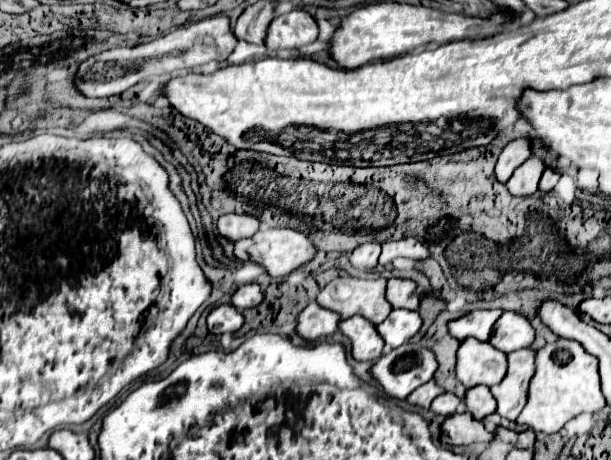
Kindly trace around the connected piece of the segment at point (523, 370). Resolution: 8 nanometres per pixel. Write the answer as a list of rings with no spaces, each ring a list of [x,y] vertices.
[[[529,347],[513,351],[507,355],[507,361],[507,375],[499,385],[491,387],[491,393],[497,399],[497,413],[515,421],[527,403],[529,381],[535,375],[535,351]]]

